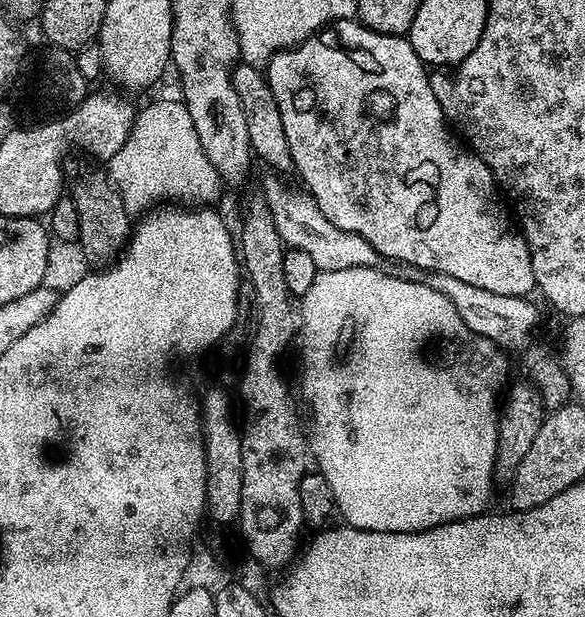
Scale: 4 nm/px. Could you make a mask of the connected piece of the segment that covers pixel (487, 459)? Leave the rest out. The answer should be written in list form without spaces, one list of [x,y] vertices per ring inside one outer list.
[[[378,266],[368,267],[366,270],[339,271],[320,274],[313,281],[313,289],[301,297],[301,322],[298,326],[297,339],[303,342],[303,399],[311,406],[311,437],[309,433],[309,451],[319,462],[318,470],[328,479],[334,499],[334,510],[343,514],[342,522],[349,527],[356,527],[362,531],[388,531],[389,533],[414,533],[417,531],[432,531],[435,527],[444,527],[446,523],[457,523],[461,519],[473,519],[488,510],[487,502],[491,499],[491,487],[493,488],[493,476],[495,474],[495,454],[497,453],[497,437],[499,436],[499,417],[497,414],[497,395],[491,388],[492,376],[489,367],[484,362],[484,356],[479,353],[479,347],[470,329],[458,316],[457,309],[451,304],[449,297],[437,293],[428,284],[420,282],[417,287],[411,279],[398,279],[397,276],[387,276]]]

